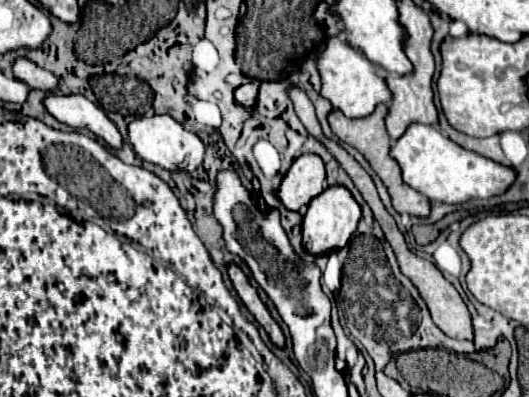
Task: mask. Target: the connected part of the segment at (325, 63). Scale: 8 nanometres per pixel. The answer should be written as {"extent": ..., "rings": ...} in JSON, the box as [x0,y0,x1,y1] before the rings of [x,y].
{"extent":[318,38,392,118],"rings":[[[328,38],[326,48],[318,54],[318,70],[322,76],[322,96],[330,100],[334,108],[348,114],[348,118],[370,116],[378,104],[392,102],[392,92],[382,72],[344,38]]]}

